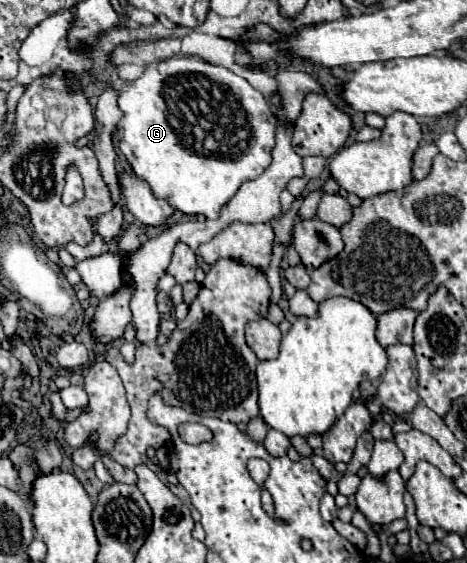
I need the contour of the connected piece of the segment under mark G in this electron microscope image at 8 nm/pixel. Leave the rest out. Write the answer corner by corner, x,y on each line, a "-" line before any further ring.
168,59
168,61
160,61
156,65
150,65
144,69
142,77
138,77
136,81
132,81
130,85
126,85
122,91
120,91
120,97
118,97
118,107
122,109
124,117
118,121
118,141
120,141
120,151
122,155
126,157
126,161
130,163
132,171
138,175
138,177
144,177
152,191
156,193
156,197
162,197
166,199
174,209
186,213
186,215
206,215
208,219
216,219
220,217
220,209
234,197
236,189
252,179
252,177
258,177
270,163
272,163
272,149
274,149
274,131
276,131
276,115
272,113
270,105
266,103
264,95
254,89
244,77
238,77
234,75
230,69
224,69
224,67
218,67
218,65
210,65
202,59

